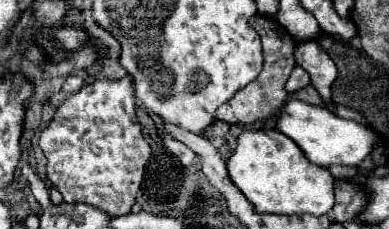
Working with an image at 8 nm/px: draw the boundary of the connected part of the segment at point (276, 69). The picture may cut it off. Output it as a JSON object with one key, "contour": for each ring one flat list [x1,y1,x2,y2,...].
{"contour":[[253,16,249,20,249,26,261,36,263,40,263,70,261,74,249,84,245,86,241,92,237,92,229,102,225,102,221,108,217,108,215,118,223,120,227,124,253,124,257,120,265,120,271,114,275,114,283,102,287,100,287,92,285,92,285,82,295,66,295,58,293,58,293,50,295,50,295,40,289,34,283,34,283,28,279,26,279,22,275,18,269,16]]}

